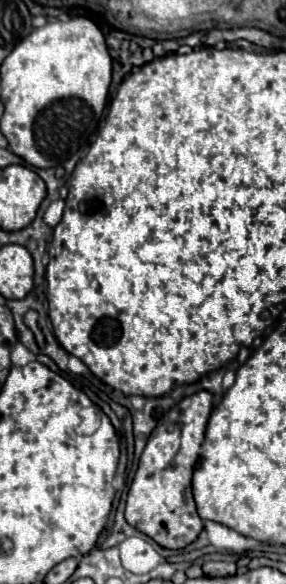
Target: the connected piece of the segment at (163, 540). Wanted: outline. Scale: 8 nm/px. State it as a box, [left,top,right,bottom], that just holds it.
[126,390,212,550]

